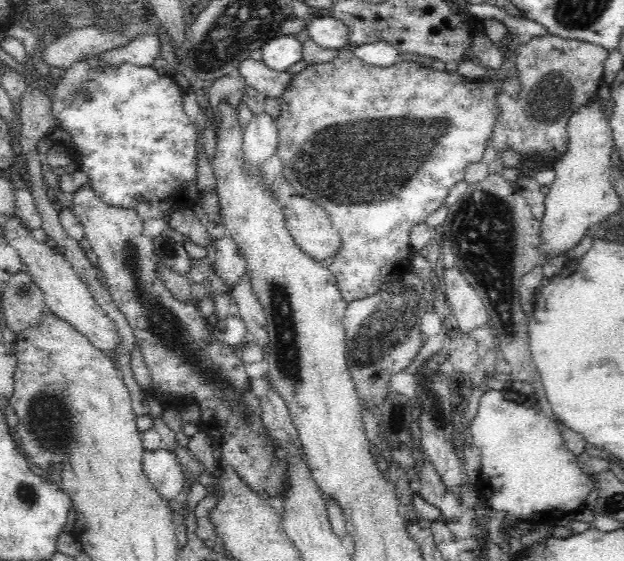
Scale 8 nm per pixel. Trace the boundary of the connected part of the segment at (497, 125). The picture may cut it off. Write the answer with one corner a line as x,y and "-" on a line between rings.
545,34
534,36
517,48
516,76
520,82
517,97
498,93
494,100
498,107
489,143
500,149
514,149
526,157
556,159
566,151
567,125
580,105
590,103
602,86
606,49
592,42
566,39

